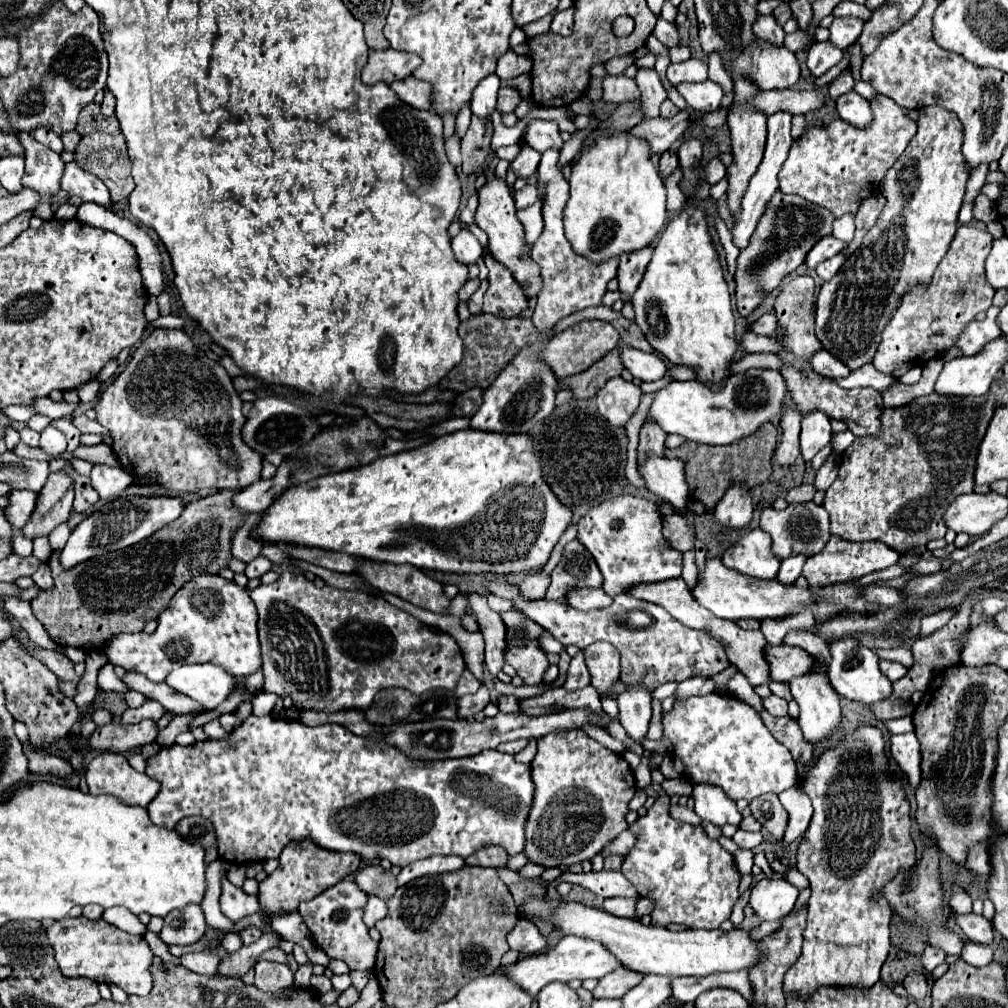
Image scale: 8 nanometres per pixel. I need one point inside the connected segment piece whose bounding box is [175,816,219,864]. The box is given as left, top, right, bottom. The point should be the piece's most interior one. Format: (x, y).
(197, 830)

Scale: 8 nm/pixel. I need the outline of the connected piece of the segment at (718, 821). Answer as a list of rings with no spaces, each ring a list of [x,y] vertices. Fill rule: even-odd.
[[[693,786],[691,796],[695,798],[695,814],[701,820],[711,822],[715,826],[725,826],[725,824],[739,826],[743,818],[741,812],[737,810],[731,798],[725,798],[725,794],[717,790],[717,786]]]

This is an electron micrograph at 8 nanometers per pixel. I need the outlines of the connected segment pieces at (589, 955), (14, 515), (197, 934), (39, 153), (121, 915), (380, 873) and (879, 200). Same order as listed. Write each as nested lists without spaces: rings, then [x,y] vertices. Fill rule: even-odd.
[[[563,936],[557,946],[549,948],[547,952],[525,956],[517,960],[511,966],[501,966],[499,972],[509,976],[519,988],[523,988],[527,994],[535,996],[545,984],[559,980],[559,982],[569,982],[569,980],[585,980],[585,978],[603,978],[605,974],[613,972],[619,968],[619,962],[605,950],[601,944],[593,940],[583,940],[577,936]]]
[[[13,490],[9,496],[9,506],[5,508],[5,516],[11,522],[13,528],[25,526],[35,510],[37,504],[37,494],[33,494],[31,490]]]
[[[187,904],[181,910],[171,910],[171,914],[165,916],[163,930],[159,932],[159,938],[167,944],[195,944],[203,938],[207,930],[205,916],[199,904]]]
[[[19,132],[19,142],[25,148],[25,176],[21,182],[25,188],[39,192],[39,204],[33,214],[51,218],[53,210],[49,206],[49,200],[61,190],[59,180],[65,162],[59,158],[57,152],[41,146],[29,132]]]
[[[119,906],[107,908],[107,910],[103,912],[103,920],[107,920],[109,924],[113,924],[113,926],[117,926],[117,928],[129,932],[129,934],[145,934],[145,930],[147,930],[147,928],[139,922],[139,918],[137,918],[135,914],[131,914],[131,910],[119,908]]]
[[[369,864],[355,874],[355,884],[367,892],[377,894],[379,898],[387,900],[397,890],[397,880],[389,870],[383,870],[379,864]]]
[[[875,194],[873,198],[867,198],[863,204],[861,204],[861,210],[857,212],[855,216],[855,238],[849,242],[849,246],[841,252],[841,254],[851,254],[855,252],[859,246],[861,246],[861,240],[863,236],[867,234],[867,230],[873,228],[873,224],[877,222],[881,210],[885,206],[885,198],[881,194]]]

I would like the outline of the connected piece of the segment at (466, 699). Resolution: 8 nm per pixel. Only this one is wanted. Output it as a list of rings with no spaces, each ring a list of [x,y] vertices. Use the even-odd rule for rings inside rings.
[[[481,684],[481,688],[471,694],[471,696],[461,696],[459,698],[459,706],[461,706],[461,718],[471,718],[477,712],[481,712],[485,706],[489,704],[489,690],[485,684]]]

